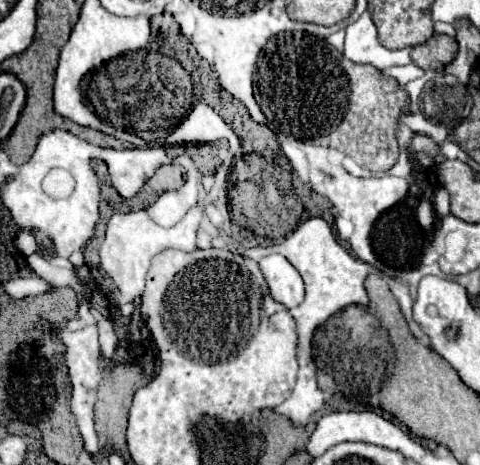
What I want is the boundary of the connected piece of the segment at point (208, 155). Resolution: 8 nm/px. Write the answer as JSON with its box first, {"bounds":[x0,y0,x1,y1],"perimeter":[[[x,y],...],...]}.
{"bounds":[167,145,221,175],"perimeter":[[[173,145],[167,147],[167,155],[189,155],[203,175],[213,175],[217,171],[217,165],[221,163],[217,157],[217,149],[211,145]]]}

